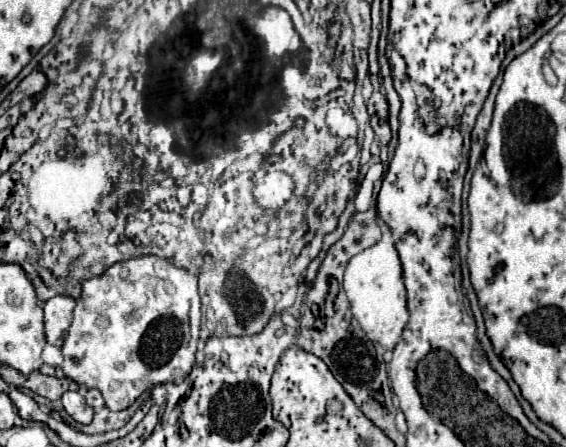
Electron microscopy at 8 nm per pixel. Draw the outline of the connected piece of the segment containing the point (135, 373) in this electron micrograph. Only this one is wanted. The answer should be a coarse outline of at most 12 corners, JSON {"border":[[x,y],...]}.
{"border":[[159,256],[83,282],[63,374],[109,410],[195,364],[197,278]]}

